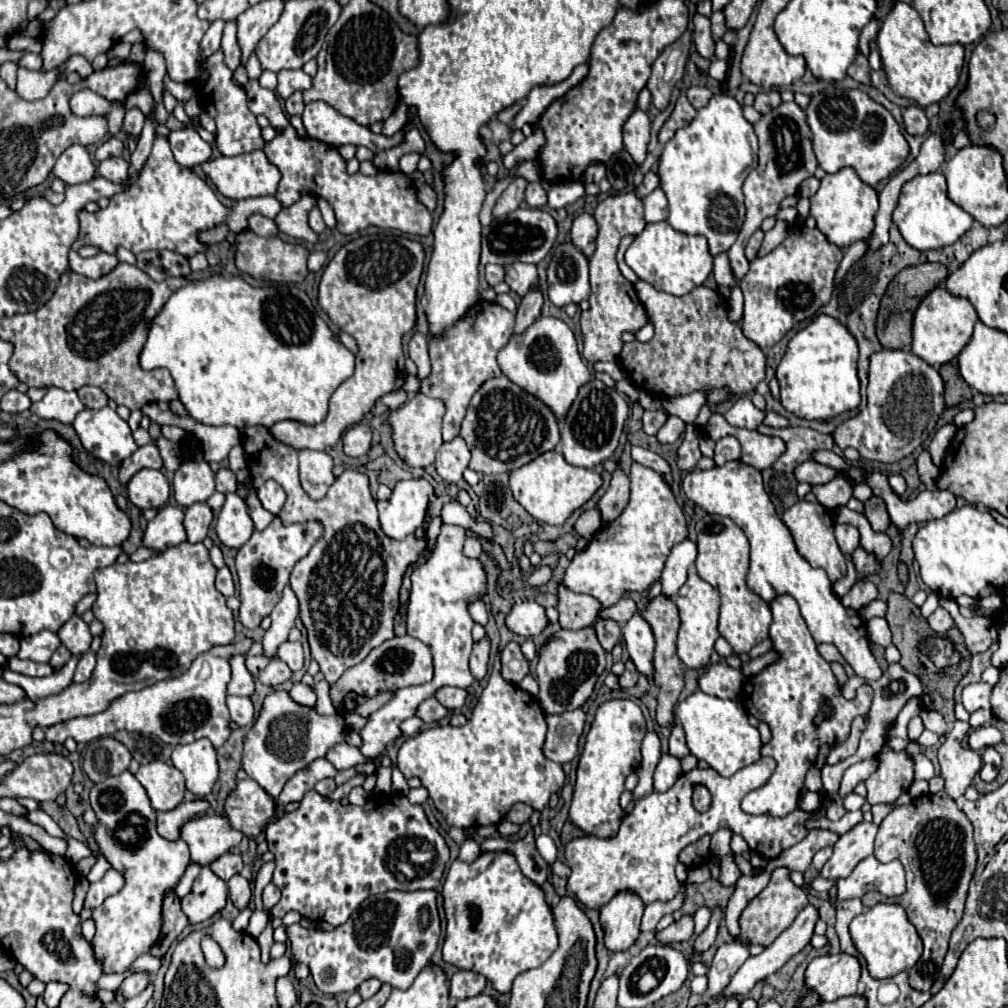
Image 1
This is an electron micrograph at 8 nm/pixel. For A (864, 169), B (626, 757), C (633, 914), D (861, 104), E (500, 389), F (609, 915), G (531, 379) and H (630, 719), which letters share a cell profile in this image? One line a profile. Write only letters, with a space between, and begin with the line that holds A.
A D
B H
C F
E
G

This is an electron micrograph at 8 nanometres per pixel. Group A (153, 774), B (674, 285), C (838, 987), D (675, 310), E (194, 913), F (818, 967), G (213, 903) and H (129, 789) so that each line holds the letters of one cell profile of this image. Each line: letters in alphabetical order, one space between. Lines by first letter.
A
B
C F
D
E G
H

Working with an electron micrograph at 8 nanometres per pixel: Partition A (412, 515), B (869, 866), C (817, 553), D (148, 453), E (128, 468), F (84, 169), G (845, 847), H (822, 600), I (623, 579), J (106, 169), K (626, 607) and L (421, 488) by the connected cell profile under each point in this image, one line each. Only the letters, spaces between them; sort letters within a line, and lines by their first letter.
A L
B
C
D E
F
G
H
I
J
K

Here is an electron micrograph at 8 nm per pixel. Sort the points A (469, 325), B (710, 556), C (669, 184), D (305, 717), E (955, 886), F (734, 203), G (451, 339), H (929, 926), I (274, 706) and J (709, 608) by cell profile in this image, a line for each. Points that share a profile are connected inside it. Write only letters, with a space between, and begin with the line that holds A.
A G
B
C F
D I
E H
J

